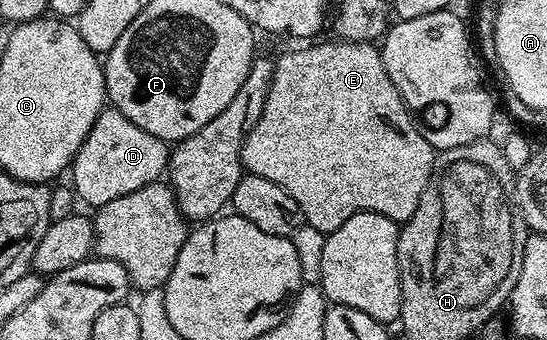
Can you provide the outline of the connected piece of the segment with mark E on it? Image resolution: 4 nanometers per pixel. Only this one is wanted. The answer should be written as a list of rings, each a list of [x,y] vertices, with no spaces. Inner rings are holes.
[[[320,40],[318,43],[308,44],[311,45],[308,49],[295,49],[292,53],[287,53],[283,58],[278,58],[275,61],[273,80],[267,92],[261,117],[257,119],[257,123],[243,140],[241,159],[244,170],[253,175],[261,175],[261,179],[269,179],[269,183],[277,183],[277,187],[289,191],[289,195],[293,195],[293,200],[297,202],[297,207],[301,207],[304,222],[317,227],[317,231],[321,231],[324,235],[337,231],[337,227],[341,227],[341,223],[345,223],[345,219],[358,213],[380,213],[397,223],[408,221],[413,215],[413,211],[417,211],[417,203],[429,183],[431,170],[435,167],[437,151],[423,138],[415,118],[407,110],[403,97],[389,79],[389,75],[385,71],[382,52],[369,41],[330,40]]]

